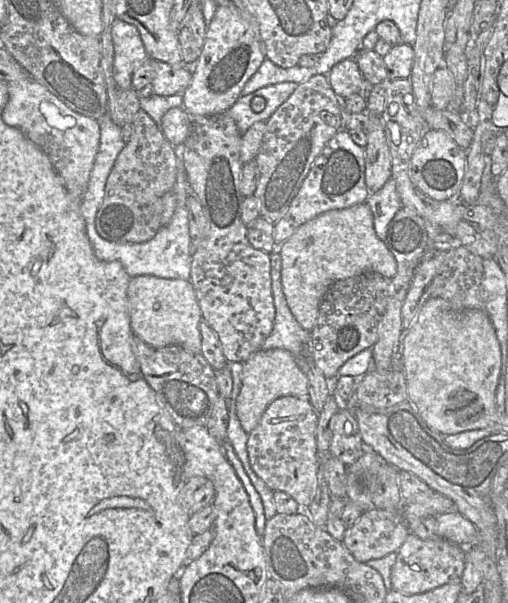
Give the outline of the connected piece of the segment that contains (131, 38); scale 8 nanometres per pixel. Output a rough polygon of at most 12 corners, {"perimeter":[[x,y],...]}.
{"perimeter":[[119,18],[112,28],[114,80],[132,88],[147,58],[138,28]]}

